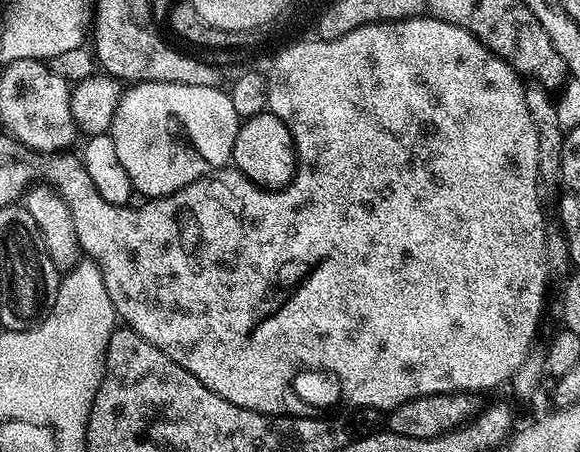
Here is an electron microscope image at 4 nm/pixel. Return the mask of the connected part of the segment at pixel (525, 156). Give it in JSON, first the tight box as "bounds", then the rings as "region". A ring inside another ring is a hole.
{"bounds":[45,17,548,414],"region":[[[409,17],[406,21],[384,21],[372,25],[362,25],[356,31],[352,31],[340,39],[333,39],[331,42],[321,42],[318,45],[301,45],[284,54],[275,52],[272,59],[274,62],[270,65],[270,73],[268,72],[266,82],[266,104],[269,112],[275,113],[290,129],[290,134],[294,136],[294,149],[298,153],[298,172],[295,173],[294,180],[284,189],[277,191],[260,189],[249,181],[240,170],[233,167],[223,167],[211,173],[206,173],[192,183],[188,183],[180,191],[173,193],[171,197],[146,199],[141,202],[143,205],[139,209],[134,209],[135,207],[130,205],[113,205],[104,199],[100,199],[100,191],[96,191],[96,187],[92,187],[92,179],[88,179],[88,171],[82,166],[81,156],[74,154],[73,157],[73,152],[63,151],[47,160],[50,162],[46,165],[47,179],[45,180],[68,205],[68,210],[75,220],[76,235],[79,236],[82,252],[102,272],[104,287],[108,287],[108,299],[112,299],[115,314],[121,320],[123,317],[126,320],[123,322],[129,328],[136,330],[144,339],[148,339],[148,343],[160,347],[160,351],[164,351],[164,355],[168,355],[168,359],[180,363],[189,373],[196,375],[196,379],[200,379],[200,383],[204,383],[204,387],[216,391],[216,395],[220,395],[220,399],[228,399],[228,403],[236,403],[236,407],[244,407],[248,411],[256,411],[257,413],[281,414],[283,412],[284,397],[286,393],[288,395],[288,390],[293,386],[294,377],[297,376],[299,370],[305,369],[326,370],[331,372],[332,375],[336,375],[342,388],[342,397],[346,401],[347,399],[350,400],[351,406],[383,411],[391,411],[397,405],[416,397],[432,396],[435,393],[467,393],[477,391],[476,389],[494,389],[497,385],[504,384],[505,381],[507,384],[513,378],[516,367],[525,359],[532,347],[532,337],[542,311],[542,295],[546,289],[545,276],[548,275],[546,253],[544,252],[544,239],[546,238],[548,222],[546,222],[545,215],[542,214],[542,201],[538,198],[538,189],[540,190],[538,164],[536,163],[538,140],[536,139],[536,127],[532,123],[532,115],[528,115],[527,86],[524,84],[523,78],[519,77],[517,71],[508,62],[500,59],[484,43],[477,41],[471,33],[456,27],[452,23],[437,21],[435,17]],[[280,305],[282,305],[282,339],[278,339],[278,343],[276,343],[276,335],[274,335],[274,347],[278,345],[278,349],[272,349],[272,353],[268,353],[266,359],[250,363],[246,359],[248,349],[244,347],[248,343],[246,341],[248,331],[268,311],[270,313],[268,313],[266,321],[274,319],[274,313]]]}

